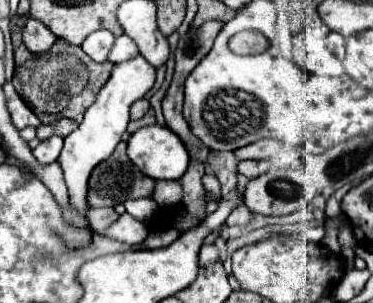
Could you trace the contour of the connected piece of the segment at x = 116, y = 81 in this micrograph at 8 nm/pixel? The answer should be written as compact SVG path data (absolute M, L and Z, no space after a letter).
M140 54L126 62L114 64L110 80L98 92L98 100L94 100L94 104L86 110L84 120L80 122L78 130L74 130L68 136L68 140L64 140L64 148L60 152L58 162L64 168L64 180L66 180L66 186L70 192L70 204L78 212L86 214L86 208L88 208L86 192L88 192L88 176L90 176L92 168L96 164L100 164L102 160L106 160L114 152L114 148L118 146L118 142L130 122L130 116L128 116L130 106L136 100L144 98L144 94L152 88L154 78L156 78L156 70L150 68L150 64L146 64L146 58L142 58Z

